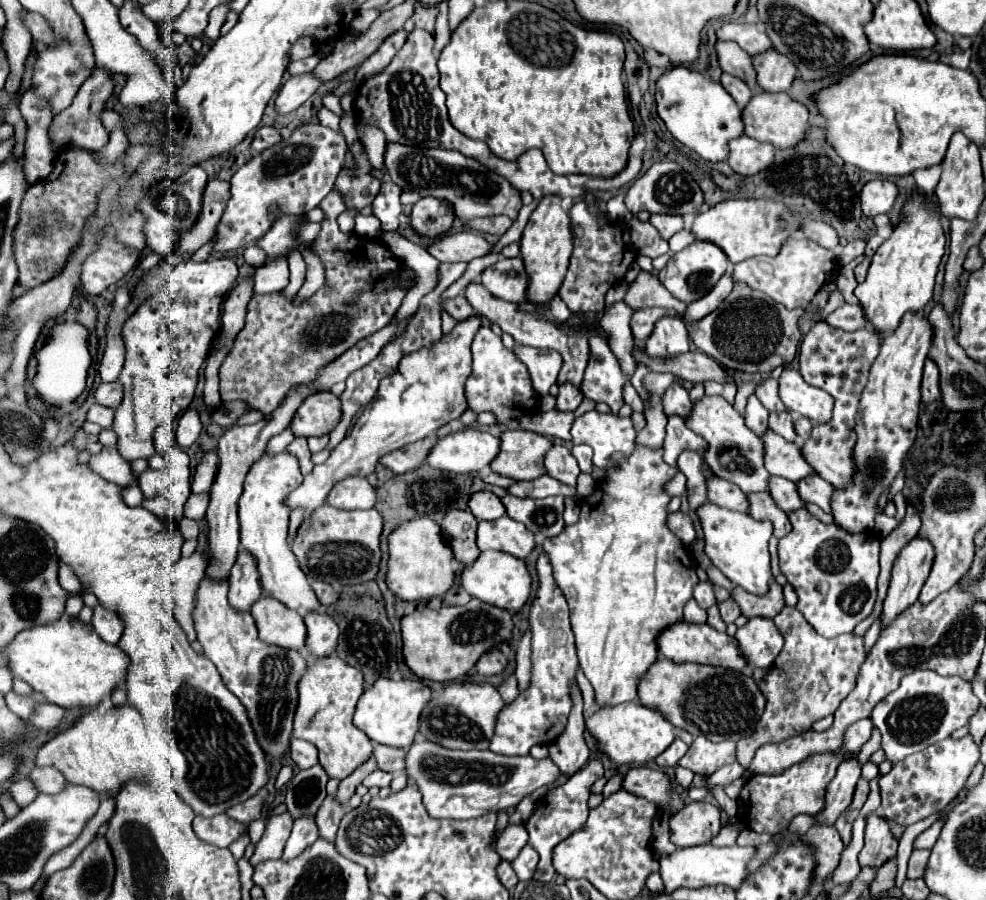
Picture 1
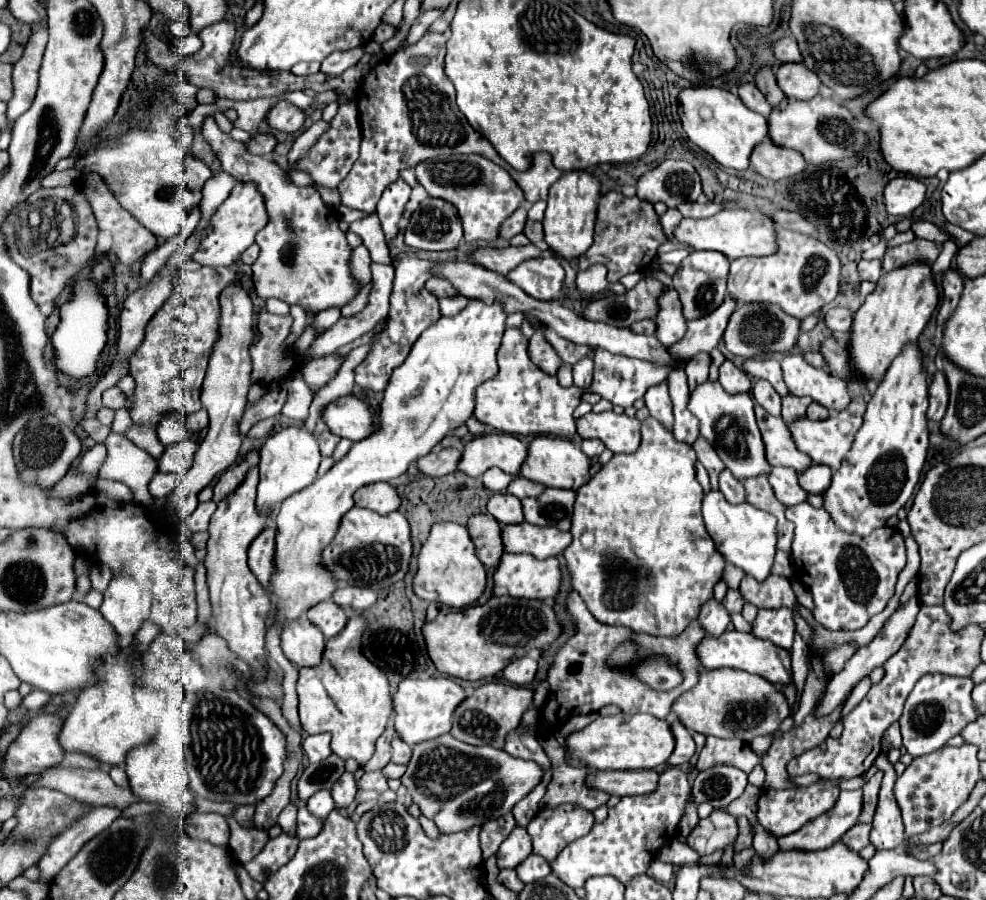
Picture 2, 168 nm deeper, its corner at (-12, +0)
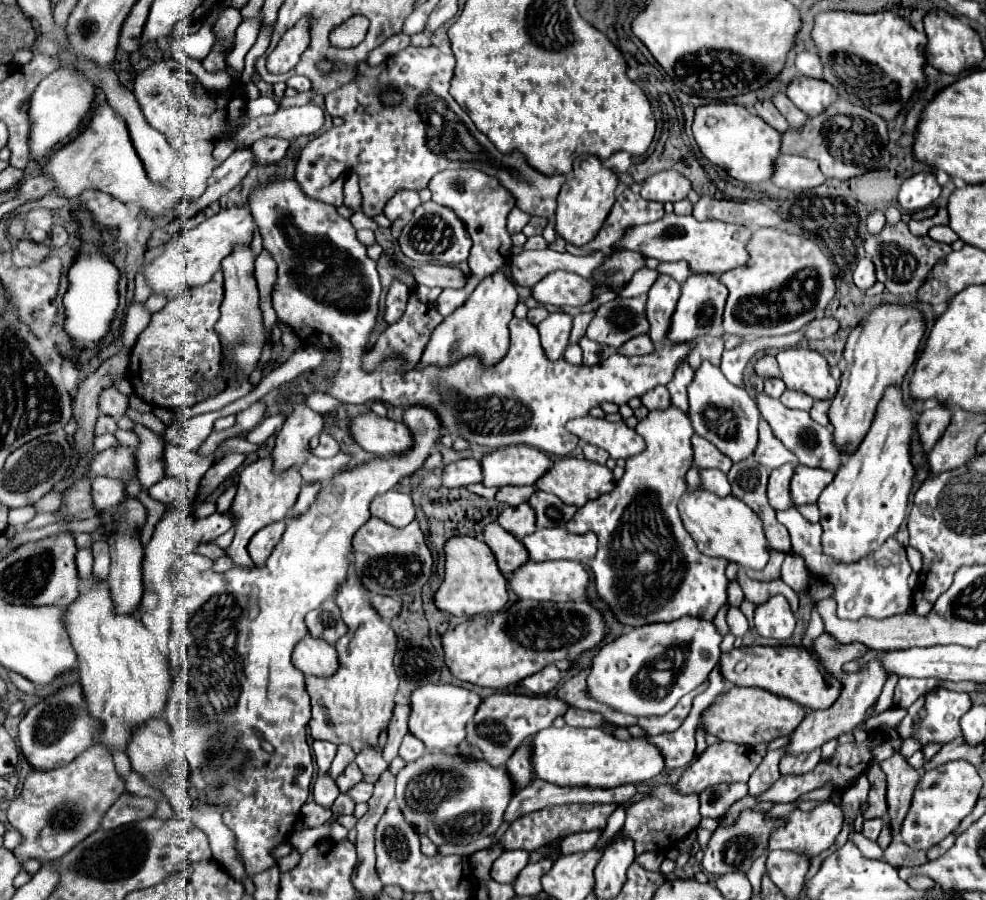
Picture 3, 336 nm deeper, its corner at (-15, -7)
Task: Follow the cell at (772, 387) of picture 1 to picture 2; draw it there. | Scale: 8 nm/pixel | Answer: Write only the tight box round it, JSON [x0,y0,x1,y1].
[742,360,788,396]

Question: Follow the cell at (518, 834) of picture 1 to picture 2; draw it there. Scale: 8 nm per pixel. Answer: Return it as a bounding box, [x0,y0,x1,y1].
[496,826,532,868]

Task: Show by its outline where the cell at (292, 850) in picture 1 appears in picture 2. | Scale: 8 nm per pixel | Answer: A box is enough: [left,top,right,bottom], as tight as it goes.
[306,790,334,820]

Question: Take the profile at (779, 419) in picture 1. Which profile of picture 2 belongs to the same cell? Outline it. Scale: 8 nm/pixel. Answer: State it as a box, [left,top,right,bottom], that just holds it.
[782,394,812,422]

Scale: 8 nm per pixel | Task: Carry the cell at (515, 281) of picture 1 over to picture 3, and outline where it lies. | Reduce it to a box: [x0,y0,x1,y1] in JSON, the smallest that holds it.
[531,273,593,305]

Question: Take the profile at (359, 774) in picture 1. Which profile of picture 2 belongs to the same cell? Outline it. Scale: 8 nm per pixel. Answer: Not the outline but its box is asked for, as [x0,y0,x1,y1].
[366,722,394,772]

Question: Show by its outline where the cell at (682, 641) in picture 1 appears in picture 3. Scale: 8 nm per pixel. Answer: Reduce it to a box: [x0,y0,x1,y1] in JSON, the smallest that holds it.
[719,645,841,709]

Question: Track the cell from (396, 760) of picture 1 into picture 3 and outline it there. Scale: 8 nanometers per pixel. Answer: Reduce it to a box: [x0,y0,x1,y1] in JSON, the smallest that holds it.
[399,733,425,763]

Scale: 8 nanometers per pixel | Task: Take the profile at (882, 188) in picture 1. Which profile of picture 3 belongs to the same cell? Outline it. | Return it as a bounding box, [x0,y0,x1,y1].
[899,173,941,213]

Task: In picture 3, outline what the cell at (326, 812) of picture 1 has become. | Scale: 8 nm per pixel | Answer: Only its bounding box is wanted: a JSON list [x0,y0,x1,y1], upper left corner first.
[337,763,363,793]

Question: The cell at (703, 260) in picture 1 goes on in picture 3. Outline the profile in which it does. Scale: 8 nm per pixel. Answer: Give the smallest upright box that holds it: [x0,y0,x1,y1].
[669,273,727,341]

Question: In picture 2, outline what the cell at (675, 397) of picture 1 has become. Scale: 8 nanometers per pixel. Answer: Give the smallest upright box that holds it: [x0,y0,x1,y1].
[686,352,712,390]

